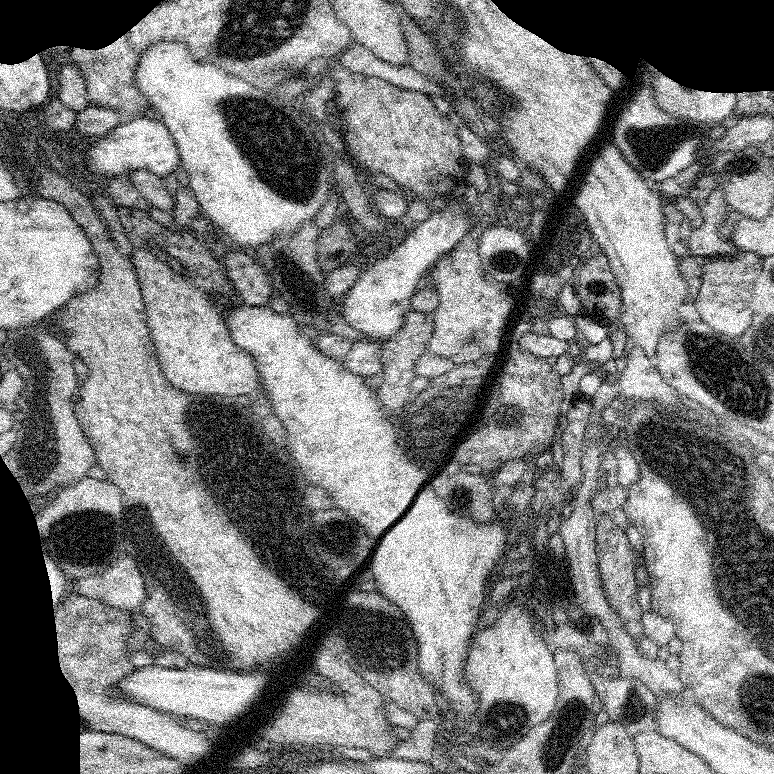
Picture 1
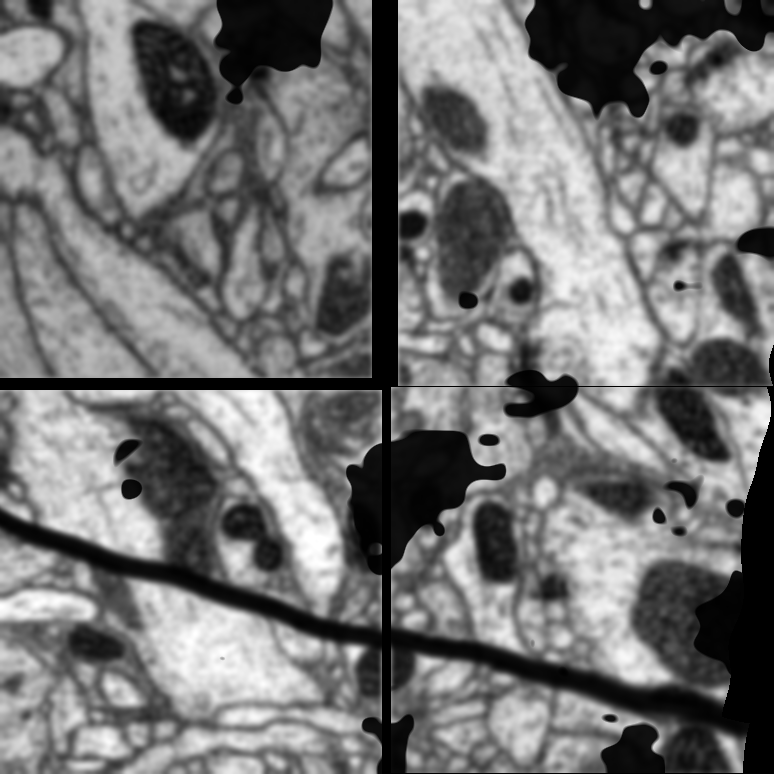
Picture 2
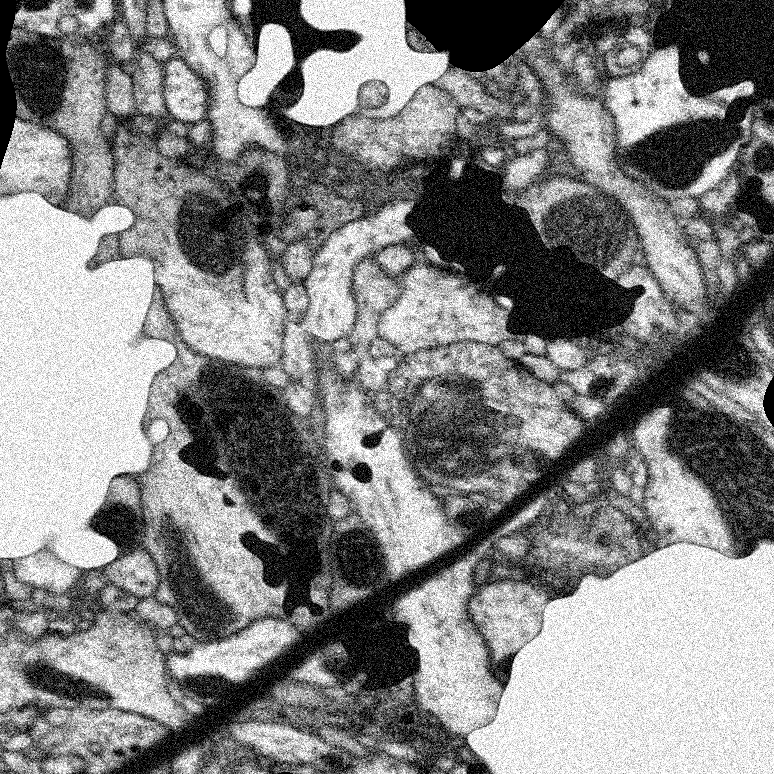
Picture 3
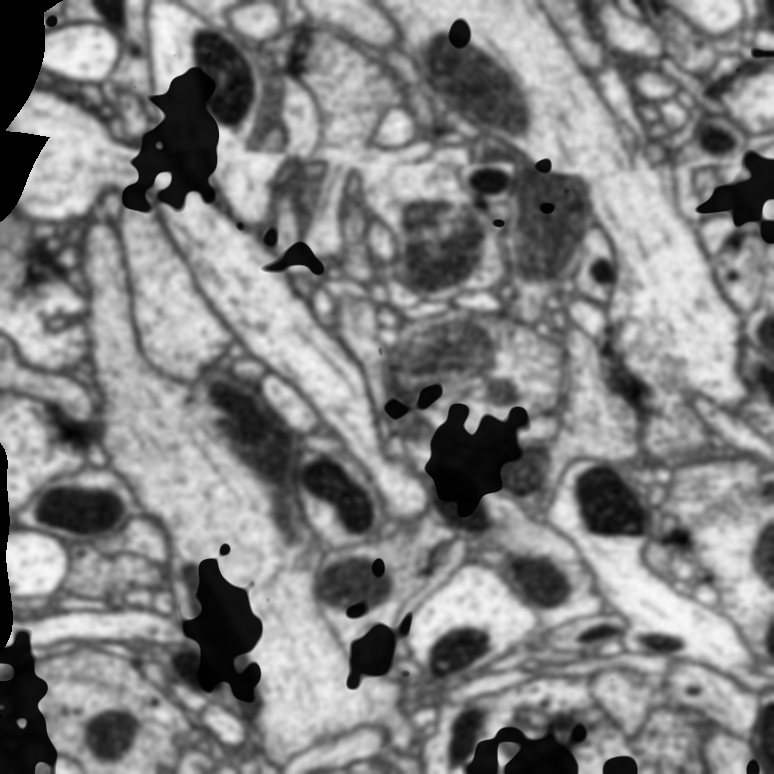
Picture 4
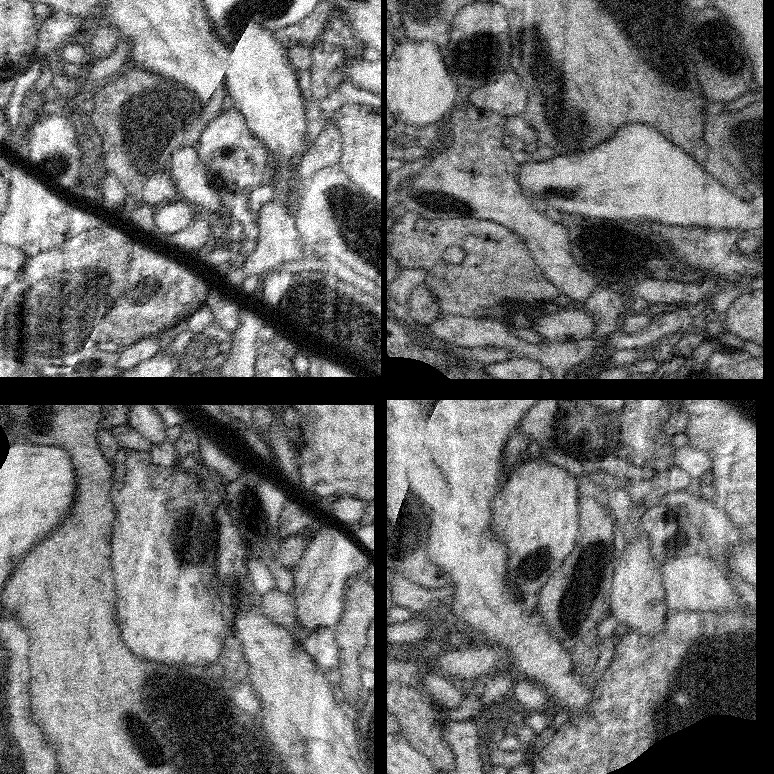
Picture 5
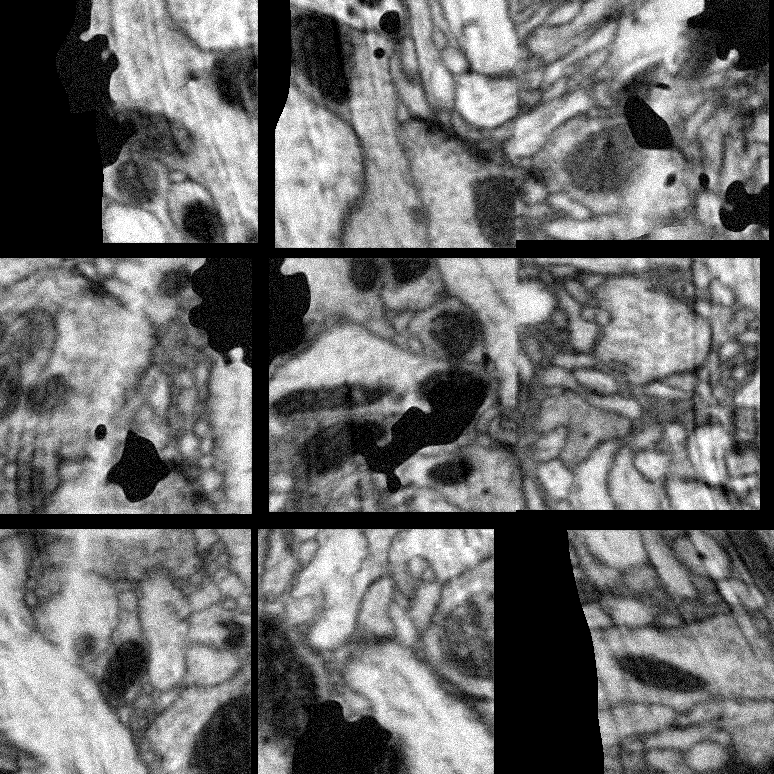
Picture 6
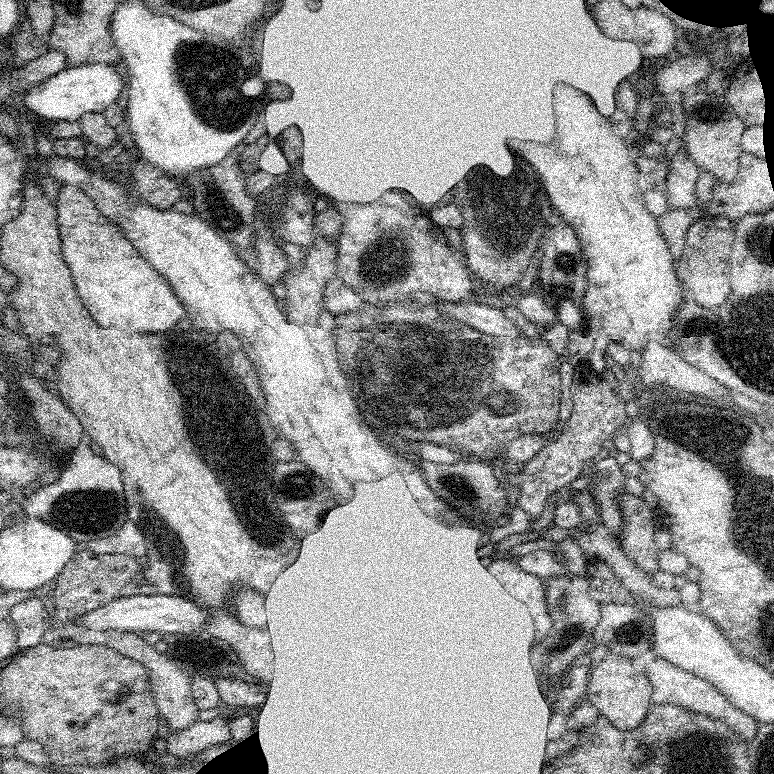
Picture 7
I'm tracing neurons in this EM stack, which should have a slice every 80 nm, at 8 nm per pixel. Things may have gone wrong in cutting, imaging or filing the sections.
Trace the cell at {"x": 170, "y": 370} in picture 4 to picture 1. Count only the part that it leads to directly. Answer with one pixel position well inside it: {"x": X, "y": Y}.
{"x": 185, "y": 307}

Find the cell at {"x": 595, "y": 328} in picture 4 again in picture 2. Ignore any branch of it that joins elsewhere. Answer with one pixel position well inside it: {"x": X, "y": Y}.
{"x": 492, "y": 338}

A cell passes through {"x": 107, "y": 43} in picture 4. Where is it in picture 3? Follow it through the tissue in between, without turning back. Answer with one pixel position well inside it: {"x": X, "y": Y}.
{"x": 186, "y": 94}

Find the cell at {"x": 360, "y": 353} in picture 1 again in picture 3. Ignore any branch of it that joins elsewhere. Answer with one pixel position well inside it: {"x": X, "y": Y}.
{"x": 372, "y": 371}

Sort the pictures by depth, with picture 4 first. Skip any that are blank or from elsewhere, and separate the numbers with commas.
4, 2, 7, 1, 5, 3, 6

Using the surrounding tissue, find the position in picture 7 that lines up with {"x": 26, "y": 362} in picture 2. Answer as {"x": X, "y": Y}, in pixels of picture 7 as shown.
{"x": 69, "y": 313}

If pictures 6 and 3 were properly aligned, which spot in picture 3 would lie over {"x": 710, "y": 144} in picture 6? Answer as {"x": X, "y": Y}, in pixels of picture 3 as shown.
{"x": 694, "y": 263}

